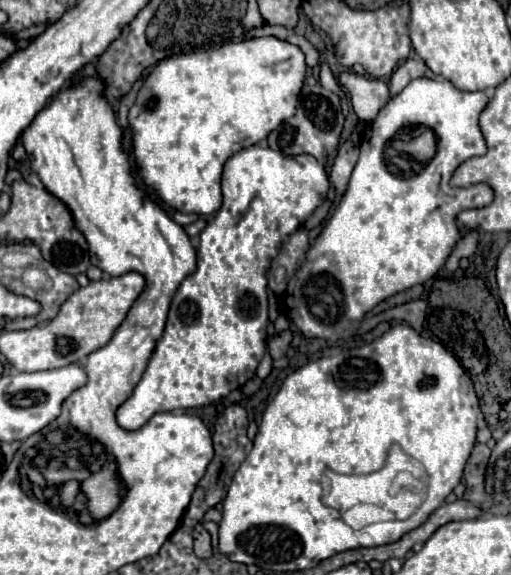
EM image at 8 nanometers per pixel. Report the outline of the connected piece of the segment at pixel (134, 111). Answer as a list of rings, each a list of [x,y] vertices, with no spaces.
[[[275,36],[243,38],[219,48],[197,50],[191,54],[170,56],[153,68],[139,90],[137,102],[129,110],[133,128],[133,150],[139,164],[139,176],[157,190],[157,194],[179,212],[213,216],[221,208],[221,166],[229,154],[245,146],[259,144],[297,108],[297,98],[305,80],[307,64],[299,46]]]

